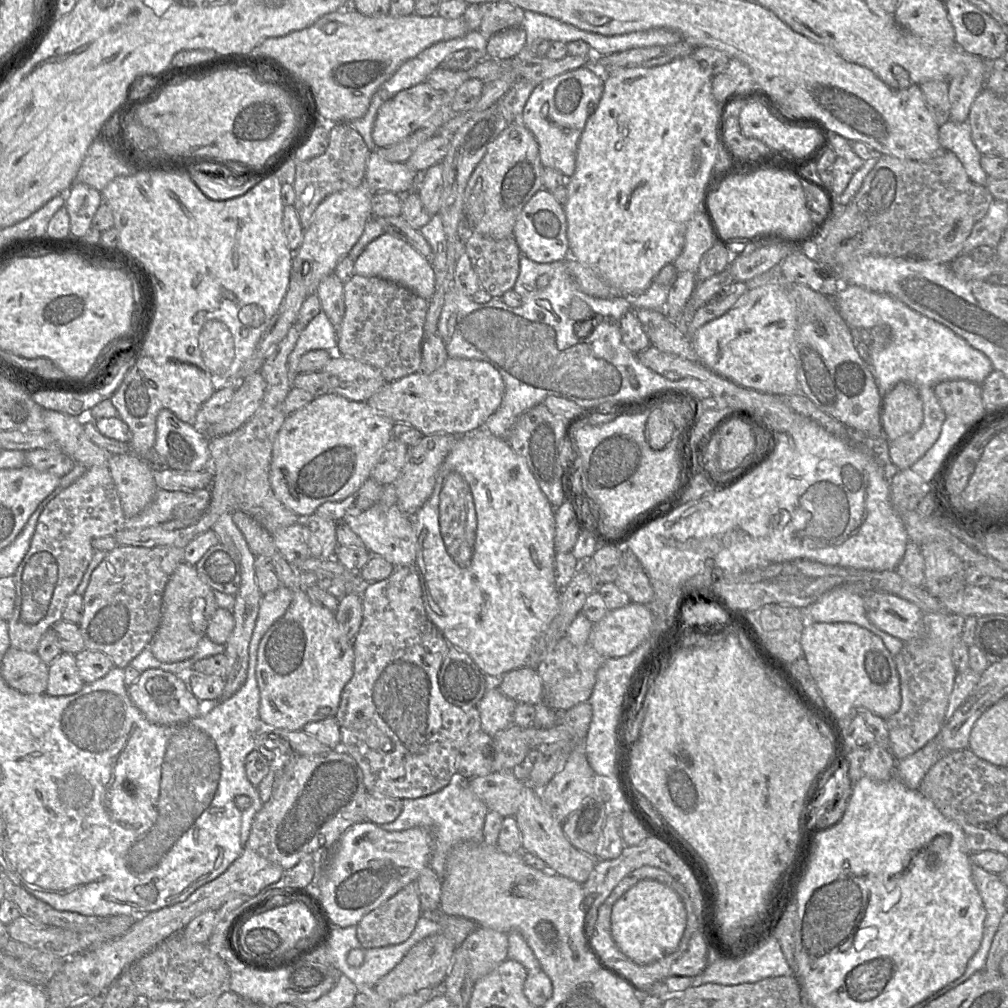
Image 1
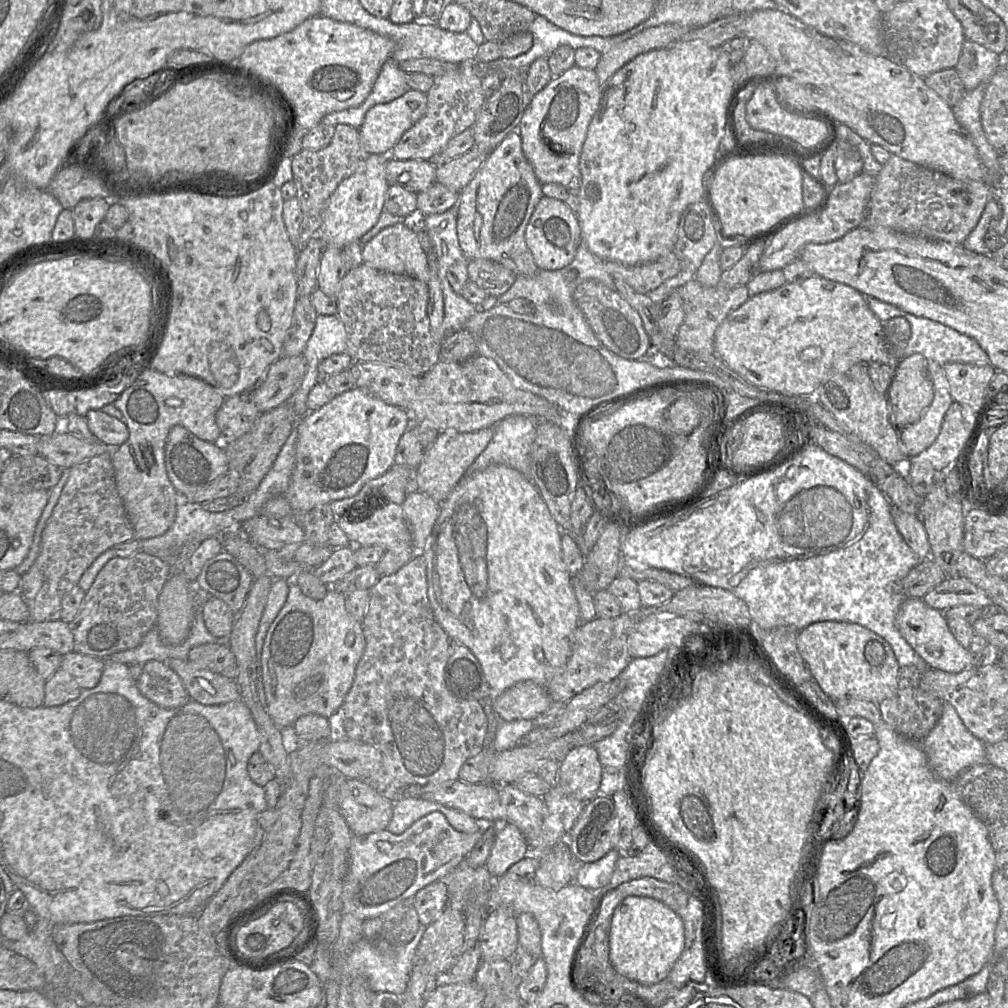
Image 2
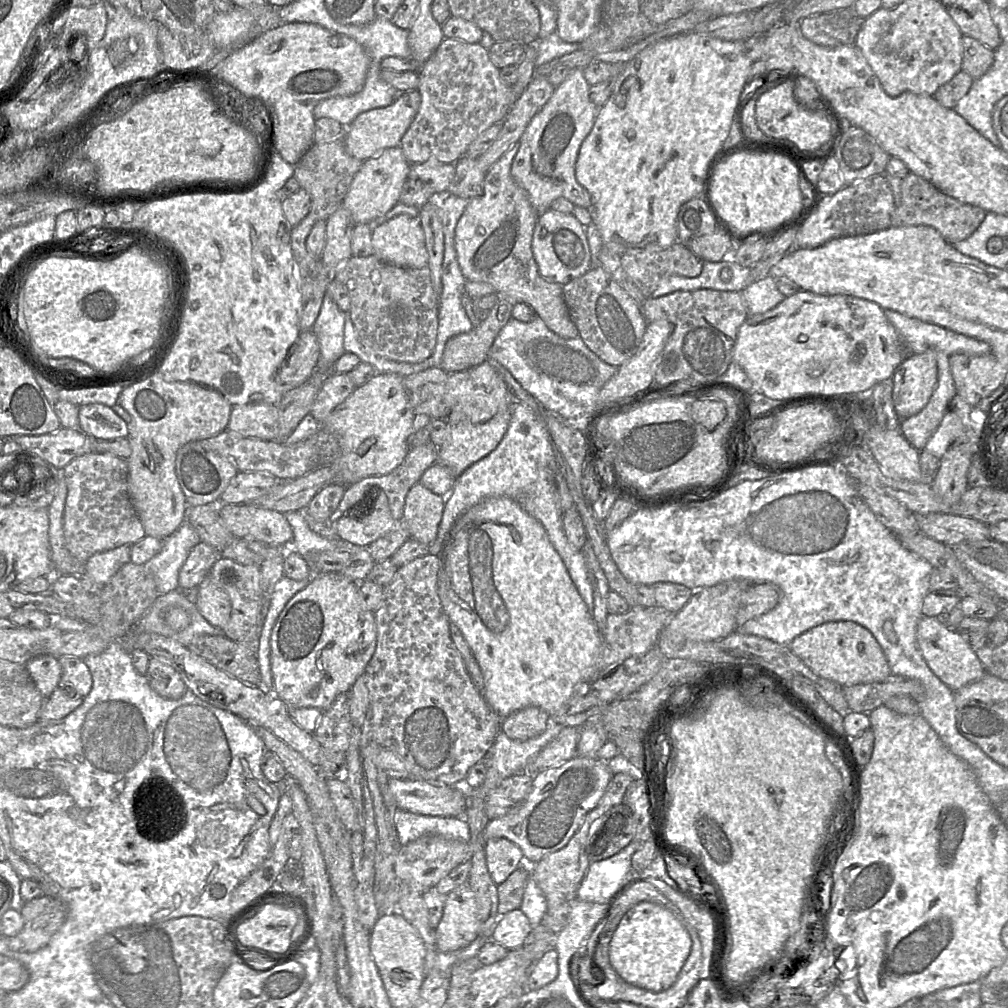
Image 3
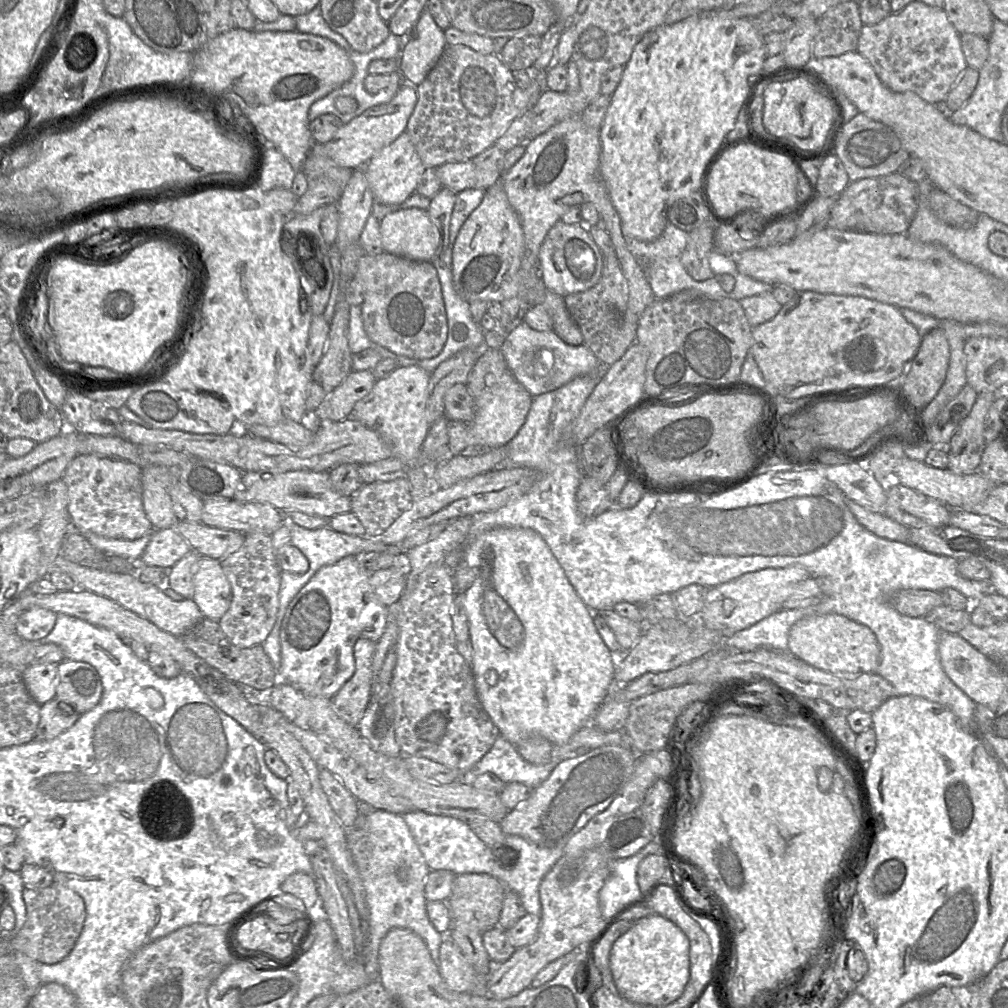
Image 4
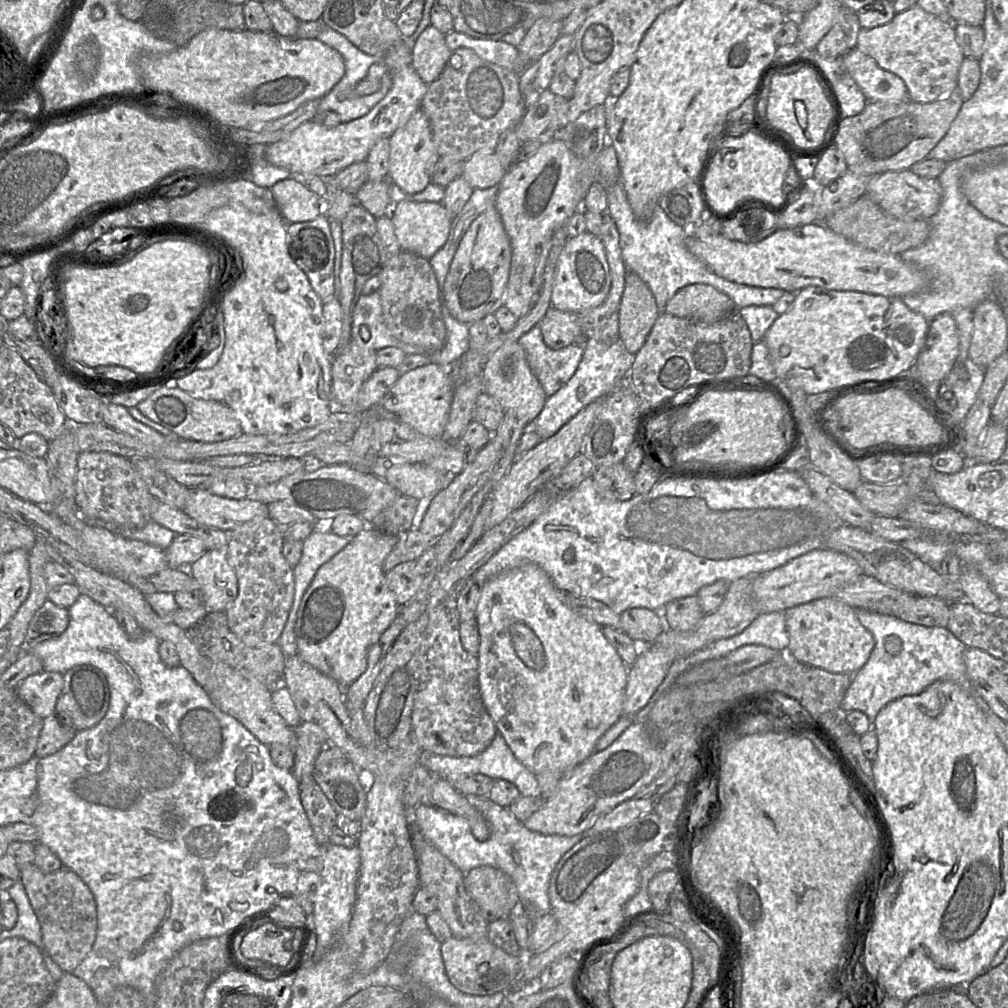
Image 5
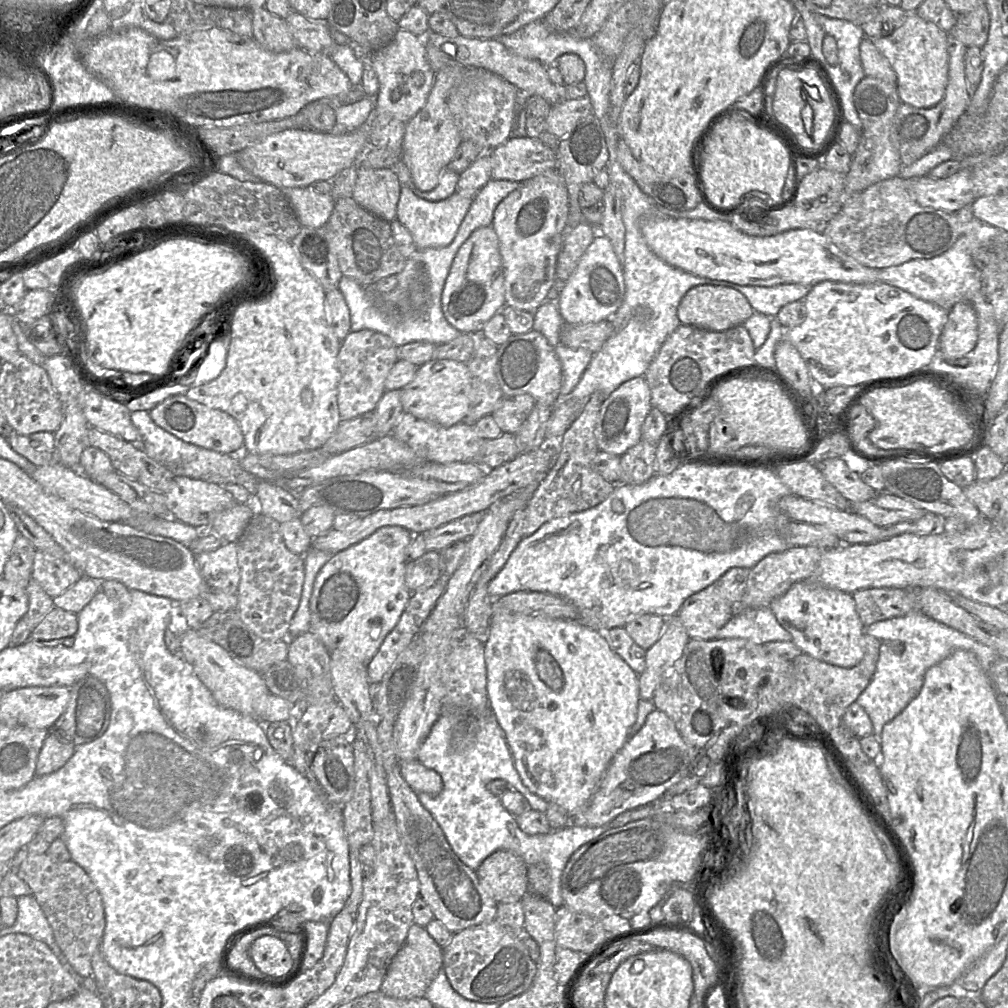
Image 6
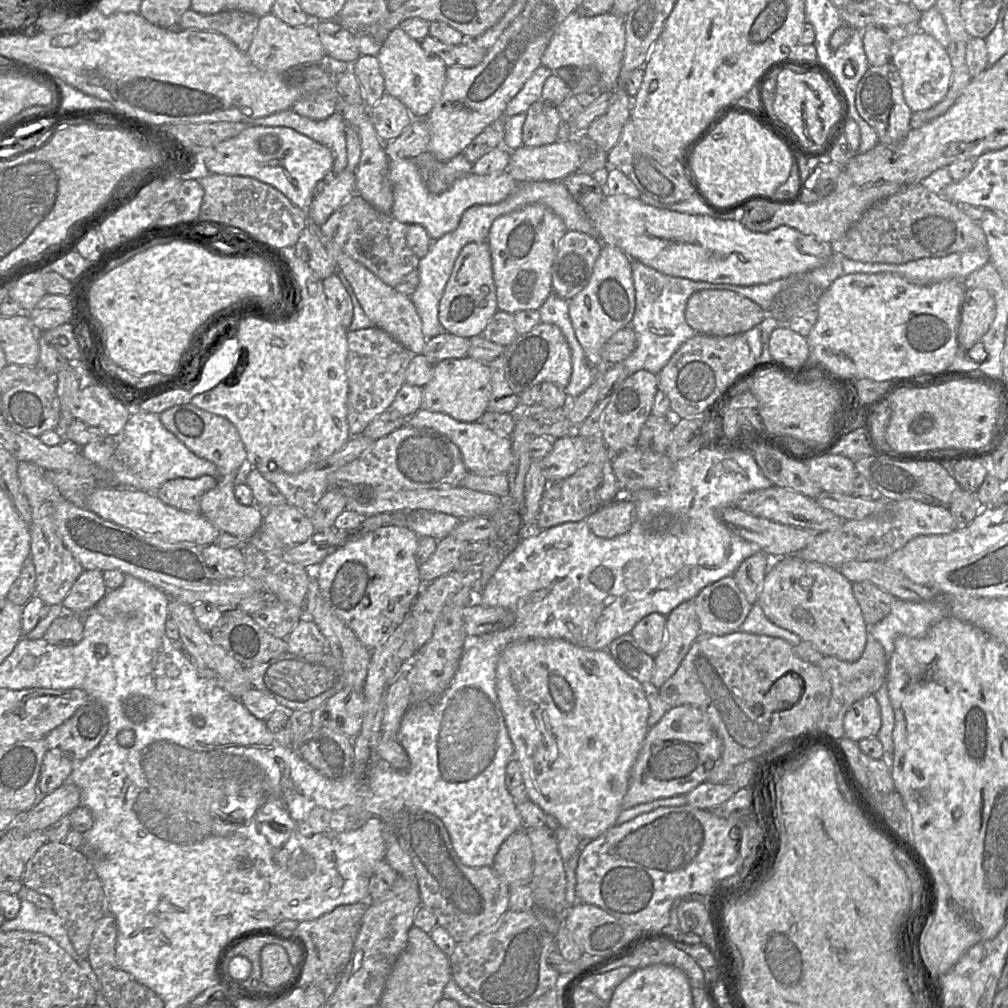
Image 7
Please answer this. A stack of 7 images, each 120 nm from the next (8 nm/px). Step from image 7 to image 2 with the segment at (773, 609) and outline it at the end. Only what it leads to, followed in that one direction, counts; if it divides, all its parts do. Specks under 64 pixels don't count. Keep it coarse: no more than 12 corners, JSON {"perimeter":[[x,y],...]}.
{"perimeter":[[812,623],[797,647],[834,702],[897,692],[894,652],[865,626]]}

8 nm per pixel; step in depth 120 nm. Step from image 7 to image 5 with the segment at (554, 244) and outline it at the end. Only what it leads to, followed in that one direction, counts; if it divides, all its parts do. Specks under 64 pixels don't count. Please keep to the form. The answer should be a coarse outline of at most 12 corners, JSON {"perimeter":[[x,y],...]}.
{"perimeter":[[542,143],[500,181],[512,256],[504,305],[522,316],[555,229],[593,183],[620,182],[616,151]]}

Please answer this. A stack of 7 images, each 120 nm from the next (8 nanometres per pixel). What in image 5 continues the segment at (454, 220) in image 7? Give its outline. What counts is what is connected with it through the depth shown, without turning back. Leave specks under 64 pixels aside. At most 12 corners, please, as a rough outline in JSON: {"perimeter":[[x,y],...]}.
{"perimeter":[[402,200],[391,217],[402,251],[430,259],[452,217],[440,202]]}

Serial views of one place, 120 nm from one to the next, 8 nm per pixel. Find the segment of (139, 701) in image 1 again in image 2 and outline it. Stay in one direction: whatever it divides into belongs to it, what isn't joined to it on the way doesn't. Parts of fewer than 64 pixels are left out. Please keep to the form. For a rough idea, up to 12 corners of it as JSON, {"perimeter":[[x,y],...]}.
{"perimeter":[[162,661],[146,662],[136,685],[162,708],[190,700]]}

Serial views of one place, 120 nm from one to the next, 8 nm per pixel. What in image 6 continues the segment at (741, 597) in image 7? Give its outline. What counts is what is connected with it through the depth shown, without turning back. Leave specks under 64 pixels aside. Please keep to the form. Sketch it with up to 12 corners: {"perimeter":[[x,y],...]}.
{"perimeter":[[717,583],[677,613],[691,639],[713,640],[734,615]]}

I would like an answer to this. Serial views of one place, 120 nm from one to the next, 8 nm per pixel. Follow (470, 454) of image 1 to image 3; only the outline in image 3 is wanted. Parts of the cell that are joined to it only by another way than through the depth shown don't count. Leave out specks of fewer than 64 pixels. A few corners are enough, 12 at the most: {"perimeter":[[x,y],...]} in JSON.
{"perimeter":[[508,497],[454,523],[437,591],[500,717],[554,714],[601,631]]}

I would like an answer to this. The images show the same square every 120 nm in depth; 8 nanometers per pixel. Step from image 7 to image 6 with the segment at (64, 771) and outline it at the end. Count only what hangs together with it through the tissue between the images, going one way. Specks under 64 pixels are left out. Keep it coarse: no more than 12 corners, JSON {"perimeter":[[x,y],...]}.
{"perimeter":[[50,730],[38,755],[36,776],[59,770],[75,747]]}

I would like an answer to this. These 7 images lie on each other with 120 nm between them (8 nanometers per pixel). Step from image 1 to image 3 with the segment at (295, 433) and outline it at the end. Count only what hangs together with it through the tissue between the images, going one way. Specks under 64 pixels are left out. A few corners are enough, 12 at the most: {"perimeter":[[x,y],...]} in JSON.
{"perimeter":[[377,374],[327,417],[346,486],[409,453],[403,376]]}

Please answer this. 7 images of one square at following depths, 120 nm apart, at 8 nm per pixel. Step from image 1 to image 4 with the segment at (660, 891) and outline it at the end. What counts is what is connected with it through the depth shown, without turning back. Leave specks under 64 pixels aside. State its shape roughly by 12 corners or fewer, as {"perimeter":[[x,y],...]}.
{"perimeter":[[642,917],[614,943],[619,994],[662,1007],[690,978],[690,942]]}

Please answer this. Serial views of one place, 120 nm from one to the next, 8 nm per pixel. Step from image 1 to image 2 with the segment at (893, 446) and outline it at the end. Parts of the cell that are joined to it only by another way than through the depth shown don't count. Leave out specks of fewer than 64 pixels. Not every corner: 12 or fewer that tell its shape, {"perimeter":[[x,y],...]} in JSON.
{"perimeter":[[928,360],[933,401],[899,429],[908,458],[934,443],[953,402],[944,366]]}

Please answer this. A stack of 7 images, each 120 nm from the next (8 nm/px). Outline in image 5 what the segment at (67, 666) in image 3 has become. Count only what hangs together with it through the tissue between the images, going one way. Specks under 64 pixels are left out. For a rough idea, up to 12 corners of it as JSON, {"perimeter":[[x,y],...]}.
{"perimeter":[[88,664],[62,675],[55,711],[76,731],[109,708],[105,675]]}

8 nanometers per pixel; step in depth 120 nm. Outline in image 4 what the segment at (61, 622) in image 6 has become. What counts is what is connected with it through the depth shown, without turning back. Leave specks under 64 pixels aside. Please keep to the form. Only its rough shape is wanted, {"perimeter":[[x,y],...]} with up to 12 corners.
{"perimeter":[[33,606],[20,614],[16,632],[39,641],[53,629],[57,613]]}

